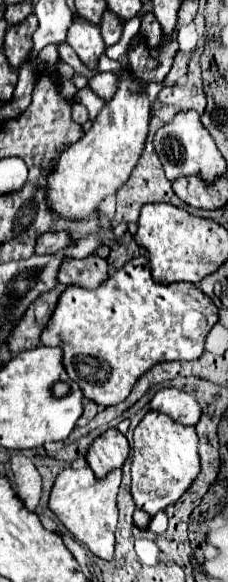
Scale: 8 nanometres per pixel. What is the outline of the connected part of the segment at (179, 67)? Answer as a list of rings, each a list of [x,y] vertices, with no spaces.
[[[178,51],[178,55],[176,55],[176,59],[174,59],[174,65],[172,65],[170,73],[168,73],[166,79],[164,79],[164,85],[166,85],[166,87],[174,85],[180,77],[184,77],[184,75],[188,73],[188,63],[190,63],[192,53],[194,53],[194,51]]]

